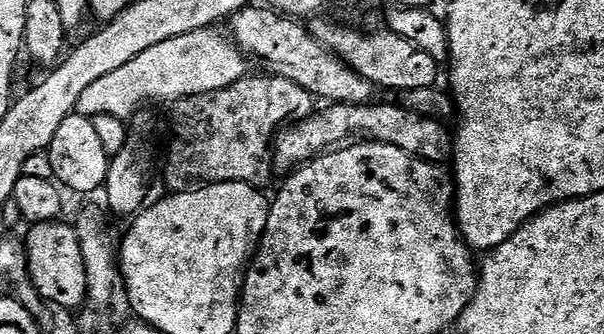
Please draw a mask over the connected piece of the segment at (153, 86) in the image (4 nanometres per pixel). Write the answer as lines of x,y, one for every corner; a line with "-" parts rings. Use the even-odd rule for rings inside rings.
207,29
186,33
138,53
138,57
134,61
126,61
122,69
114,69
114,73
106,73
106,77
94,81
94,85
78,97
76,111
89,117
109,114
128,121
147,104
144,103
147,99
175,101
234,85
245,78
245,56
225,36
224,40
214,32

